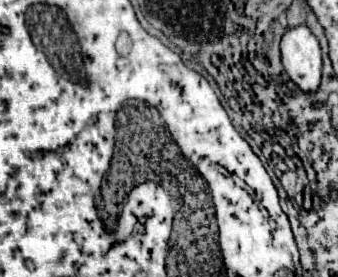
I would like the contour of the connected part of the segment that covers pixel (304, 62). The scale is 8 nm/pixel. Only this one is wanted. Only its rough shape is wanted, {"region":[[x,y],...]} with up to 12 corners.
{"region":[[306,25],[280,43],[290,79],[304,91],[320,87],[318,39]]}

